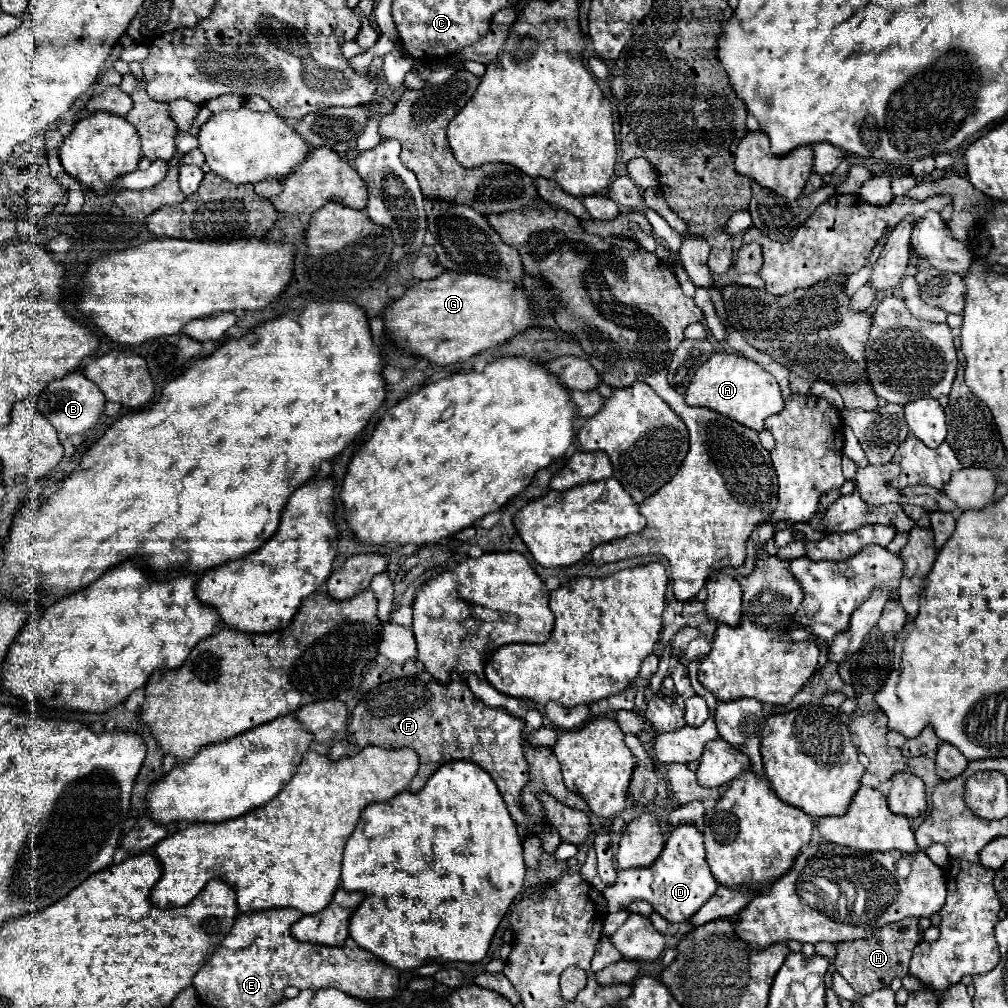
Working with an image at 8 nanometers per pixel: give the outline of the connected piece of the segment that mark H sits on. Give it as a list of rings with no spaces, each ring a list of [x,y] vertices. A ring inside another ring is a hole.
[[[904,918],[900,922],[876,928],[870,938],[860,938],[852,942],[838,942],[836,944],[836,956],[832,960],[838,974],[844,976],[844,980],[858,992],[858,994],[870,994],[874,990],[882,990],[884,986],[890,986],[890,982],[896,978],[904,978],[908,974],[908,962],[912,956],[914,946],[920,942],[920,928],[918,918]]]

